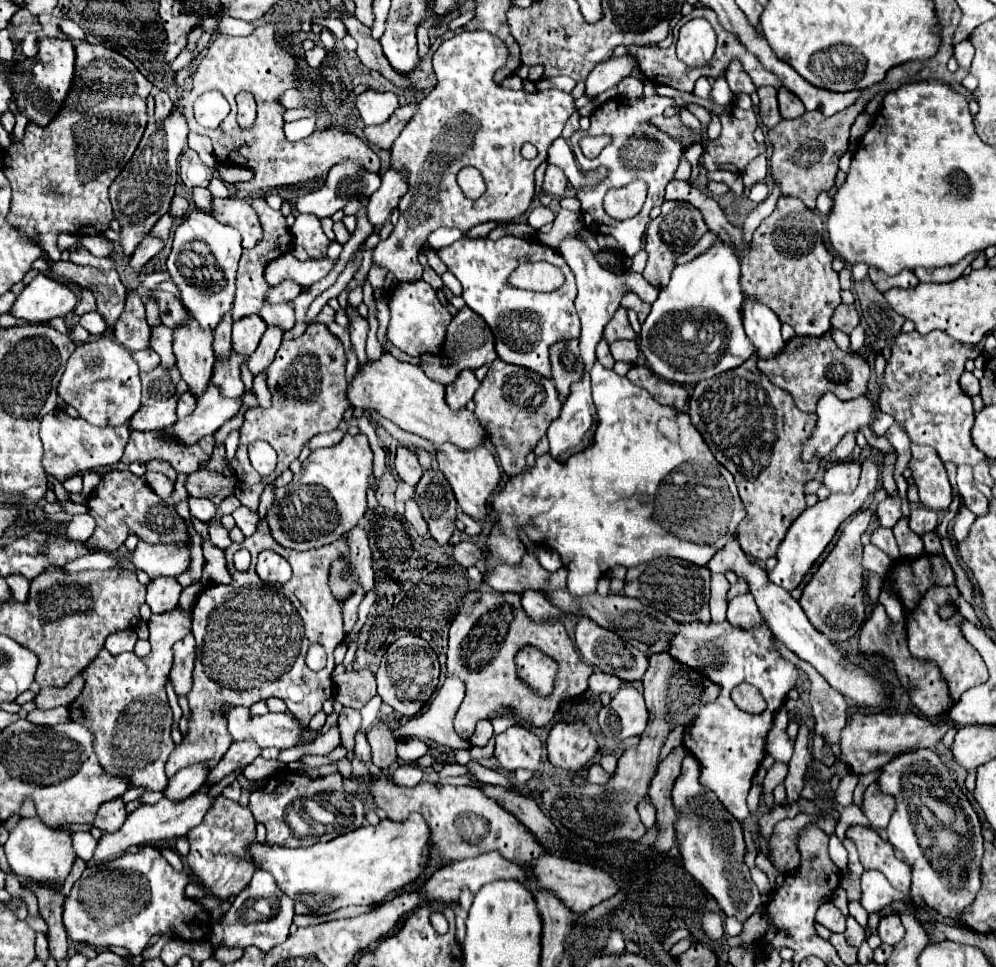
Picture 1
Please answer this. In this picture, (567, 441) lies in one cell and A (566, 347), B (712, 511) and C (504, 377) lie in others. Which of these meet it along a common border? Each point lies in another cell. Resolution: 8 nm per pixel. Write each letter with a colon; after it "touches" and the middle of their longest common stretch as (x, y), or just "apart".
A: touches (572, 384)
B: touches (591, 395)
C: touches (556, 418)

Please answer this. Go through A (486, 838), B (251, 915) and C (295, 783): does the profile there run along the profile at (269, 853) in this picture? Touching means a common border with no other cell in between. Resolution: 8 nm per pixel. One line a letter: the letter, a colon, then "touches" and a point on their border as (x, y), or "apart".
A: touches (423, 818)
B: touches (279, 886)
C: touches (273, 845)

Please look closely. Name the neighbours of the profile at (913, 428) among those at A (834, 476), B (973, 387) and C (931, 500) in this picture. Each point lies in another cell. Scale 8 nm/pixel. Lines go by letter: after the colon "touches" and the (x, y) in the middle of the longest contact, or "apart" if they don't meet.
A: apart
B: touches (961, 387)
C: touches (932, 447)

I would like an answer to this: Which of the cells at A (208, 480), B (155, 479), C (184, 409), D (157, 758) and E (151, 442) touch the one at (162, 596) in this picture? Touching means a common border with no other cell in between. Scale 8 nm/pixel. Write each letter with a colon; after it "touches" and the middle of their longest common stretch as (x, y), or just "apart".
A: apart
B: apart
C: apart
D: touches (165, 612)
E: apart

